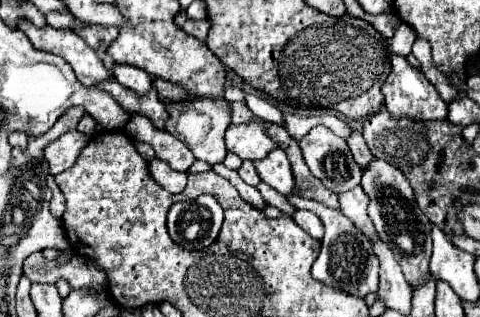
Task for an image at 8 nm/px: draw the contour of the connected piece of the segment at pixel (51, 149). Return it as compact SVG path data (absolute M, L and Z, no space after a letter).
M77 129L63 133L61 137L55 139L55 143L49 143L43 151L51 175L57 175L69 167L73 167L73 161L77 159L79 151L87 145L89 137Z

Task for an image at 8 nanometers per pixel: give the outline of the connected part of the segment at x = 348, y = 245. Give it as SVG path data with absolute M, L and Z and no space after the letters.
M289 195L287 201L295 207L295 209L307 209L313 211L325 225L325 235L321 239L321 253L317 257L317 261L311 267L311 275L313 279L335 287L339 291L345 291L349 295L361 297L365 299L369 293L377 293L379 287L379 261L377 255L373 253L373 247L369 243L369 239L337 209L329 209L317 201L311 199L303 199L299 195Z

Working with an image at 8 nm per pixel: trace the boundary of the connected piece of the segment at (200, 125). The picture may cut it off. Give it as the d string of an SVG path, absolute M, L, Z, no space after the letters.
M197 99L197 109L191 109L189 103L179 103L179 105L169 105L169 123L167 123L167 133L175 135L177 139L181 139L183 143L187 143L187 147L193 151L195 159L199 161L207 161L209 165L215 163L223 163L227 149L225 149L225 131L231 123L231 111L229 111L229 103L225 99Z

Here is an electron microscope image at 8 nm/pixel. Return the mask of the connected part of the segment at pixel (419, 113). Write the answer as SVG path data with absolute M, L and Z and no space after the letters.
M391 55L391 75L387 77L385 85L383 85L383 95L385 95L385 109L397 117L409 117L413 121L441 121L447 119L447 103L441 99L441 95L437 93L437 89L427 81L427 77L421 73L421 69L413 69L405 57L399 55Z

